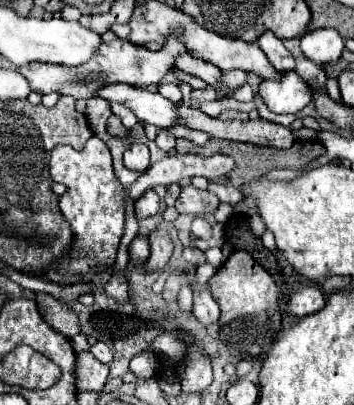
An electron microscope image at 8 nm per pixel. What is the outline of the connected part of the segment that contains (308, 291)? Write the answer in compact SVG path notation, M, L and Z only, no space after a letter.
M307 286L307 288L297 290L289 298L285 312L291 316L297 316L297 318L305 318L309 314L319 312L325 306L325 302L327 302L327 296L317 286Z

